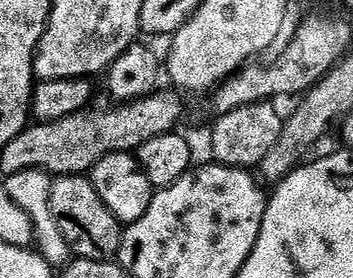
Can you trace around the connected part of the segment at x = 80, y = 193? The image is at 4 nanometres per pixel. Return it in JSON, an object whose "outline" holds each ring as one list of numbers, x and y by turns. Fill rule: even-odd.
{"outline":[[86,175,61,176,53,179,53,218,57,218,57,230,65,234,72,253,78,258,115,260,123,241,123,228,113,210,101,202,101,194,91,185]]}

